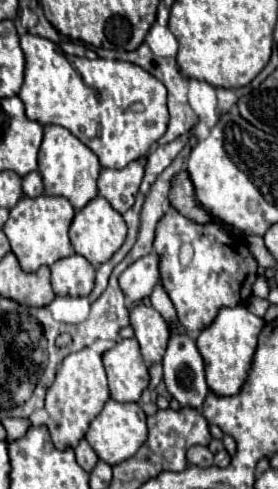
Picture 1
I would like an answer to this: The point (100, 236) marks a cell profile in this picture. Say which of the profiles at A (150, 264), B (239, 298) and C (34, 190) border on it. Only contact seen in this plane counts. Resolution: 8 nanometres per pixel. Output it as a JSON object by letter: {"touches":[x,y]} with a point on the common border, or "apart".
{"A":"apart","B":"apart","C":"apart"}

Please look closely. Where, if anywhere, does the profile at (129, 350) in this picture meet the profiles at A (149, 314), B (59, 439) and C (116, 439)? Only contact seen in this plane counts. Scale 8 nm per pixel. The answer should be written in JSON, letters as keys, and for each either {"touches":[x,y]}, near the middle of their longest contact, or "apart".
{"A":{"touches":[141,353]},"B":{"touches":[106,380]},"C":{"touches":[120,402]}}

